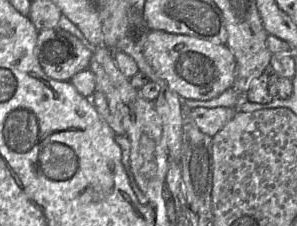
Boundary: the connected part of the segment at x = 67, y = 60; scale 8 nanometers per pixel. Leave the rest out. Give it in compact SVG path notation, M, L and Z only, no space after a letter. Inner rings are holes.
M57 26L38 31L35 53L47 76L54 80L69 81L76 73L88 68L94 49Z

